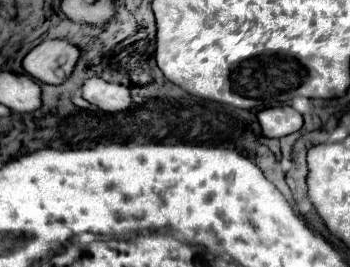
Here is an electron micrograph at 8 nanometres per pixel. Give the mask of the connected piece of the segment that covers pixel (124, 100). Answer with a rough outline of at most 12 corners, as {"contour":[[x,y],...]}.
{"contour":[[88,78],[82,98],[104,112],[126,110],[126,86]]}

